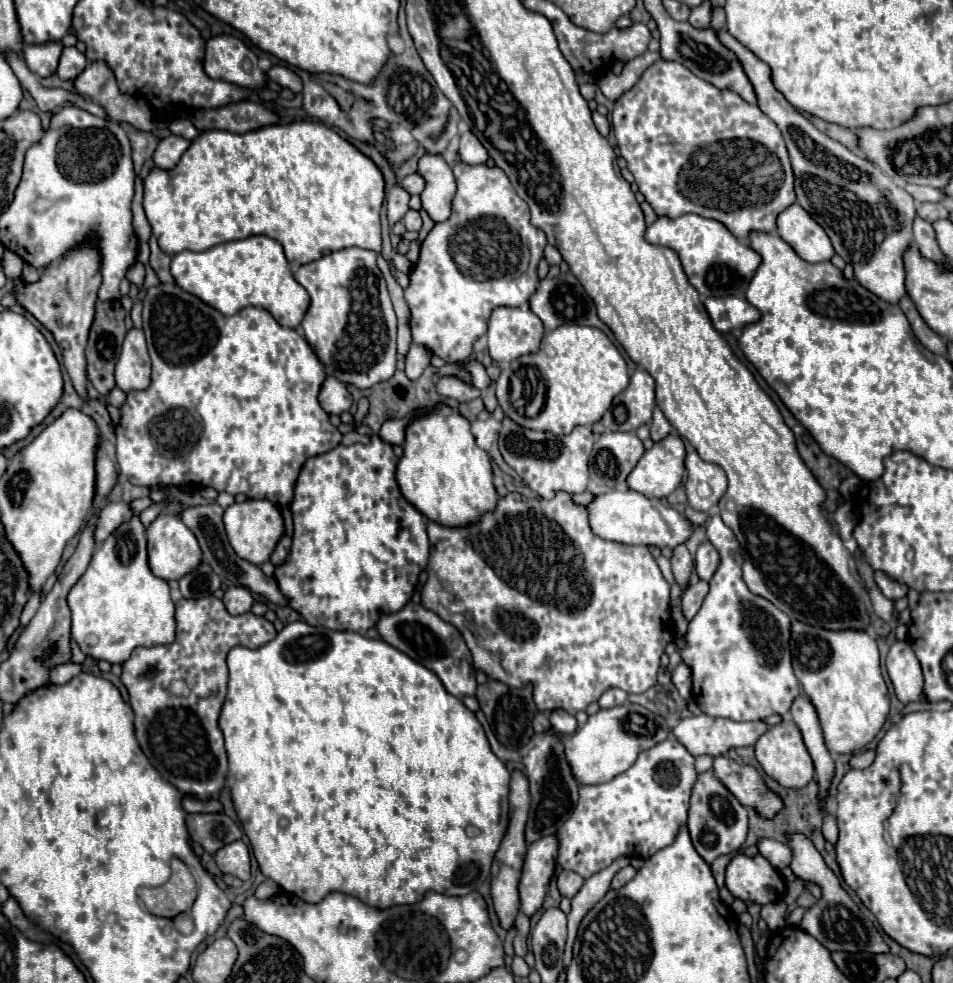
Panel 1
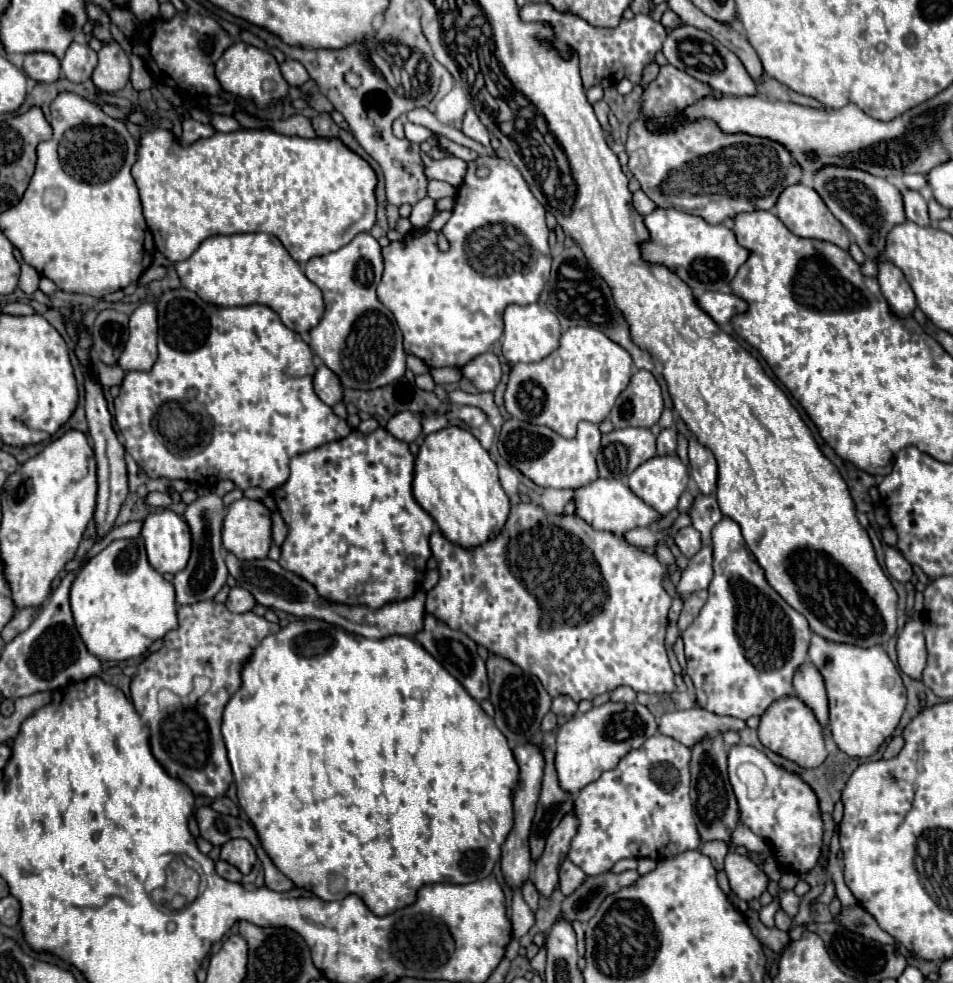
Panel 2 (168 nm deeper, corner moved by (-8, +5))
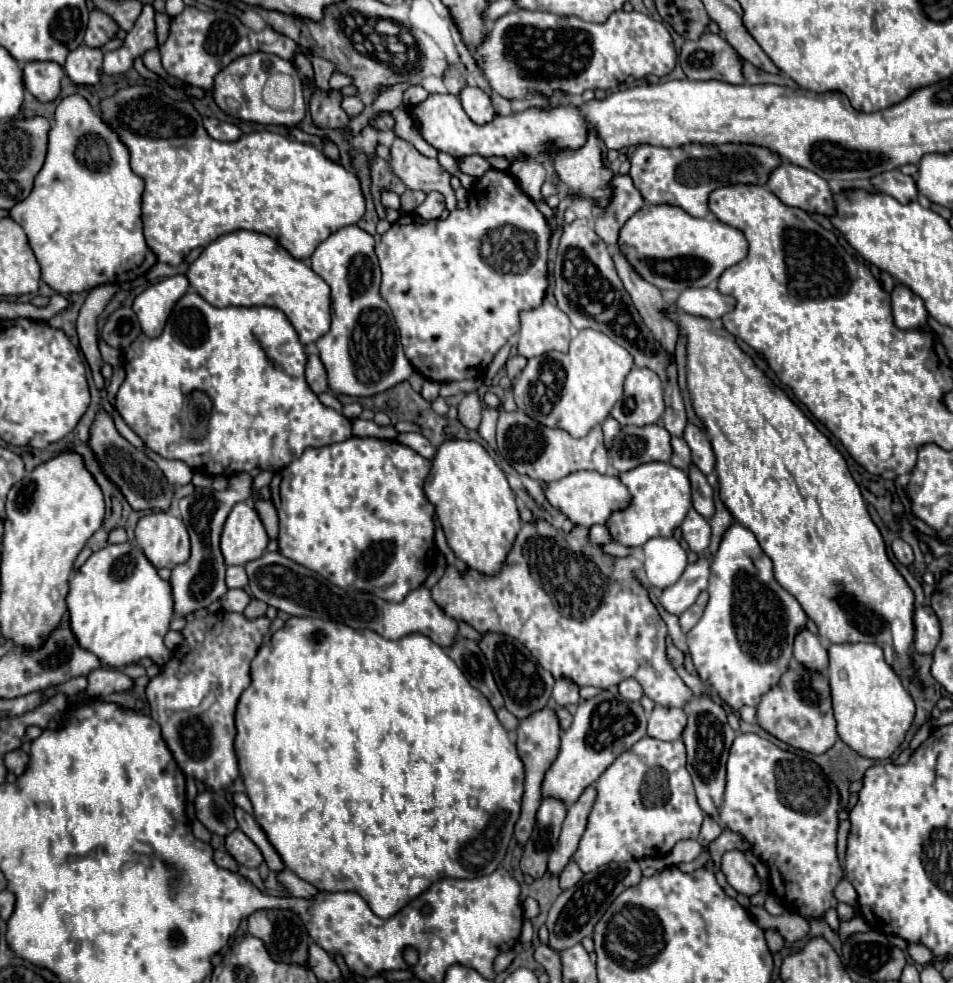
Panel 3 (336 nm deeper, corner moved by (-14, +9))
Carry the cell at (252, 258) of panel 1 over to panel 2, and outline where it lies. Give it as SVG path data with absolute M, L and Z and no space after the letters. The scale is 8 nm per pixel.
M258 232L206 238L190 258L176 262L176 272L182 286L196 292L204 302L224 308L264 304L298 334L314 328L324 312L320 288L306 278L282 242L270 234Z

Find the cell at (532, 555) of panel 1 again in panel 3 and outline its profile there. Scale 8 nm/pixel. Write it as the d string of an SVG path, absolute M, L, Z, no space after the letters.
M546 520L522 524L512 552L506 558L508 566L502 566L498 576L482 576L476 570L466 570L466 576L460 576L454 566L448 566L440 582L432 588L432 598L446 614L468 622L478 632L492 630L520 640L556 680L572 678L578 686L596 686L604 690L616 686L624 678L636 678L654 704L684 708L692 692L682 684L682 678L668 662L664 642L666 624L660 620L646 588L634 576L634 570L640 568L642 562L632 556L608 556L600 546L592 544L586 534L588 530L584 526L576 526L570 534L564 534Z

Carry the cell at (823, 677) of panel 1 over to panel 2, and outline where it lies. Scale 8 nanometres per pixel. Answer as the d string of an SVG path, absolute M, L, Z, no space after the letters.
M812 634L808 660L822 674L830 702L830 732L834 744L848 756L872 756L894 732L906 708L906 690L886 650L876 644L862 648Z

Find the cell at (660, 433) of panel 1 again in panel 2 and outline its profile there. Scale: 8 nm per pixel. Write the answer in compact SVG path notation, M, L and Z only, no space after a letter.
M664 428L656 440L658 454L672 454L676 452L676 428Z

